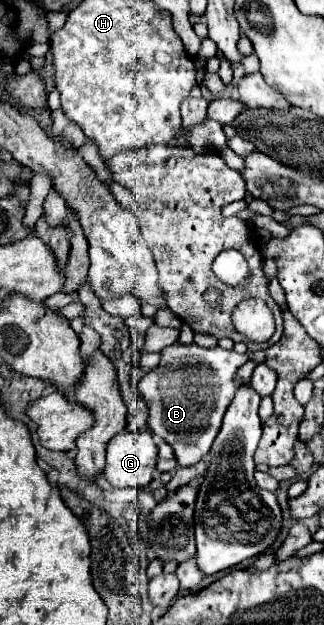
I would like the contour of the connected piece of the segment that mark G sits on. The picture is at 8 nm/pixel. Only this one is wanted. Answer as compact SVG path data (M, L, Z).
M148 430L120 432L108 442L104 476L114 488L140 488L152 480L156 444Z

